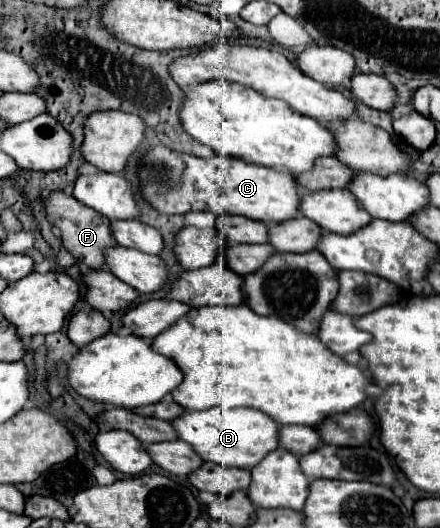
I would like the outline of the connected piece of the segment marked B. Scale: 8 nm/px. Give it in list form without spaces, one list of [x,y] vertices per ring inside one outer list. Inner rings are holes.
[[[211,408],[199,412],[183,412],[183,416],[173,420],[173,424],[177,424],[179,438],[189,442],[205,462],[215,462],[221,466],[251,470],[269,452],[279,448],[279,424],[255,408]]]

